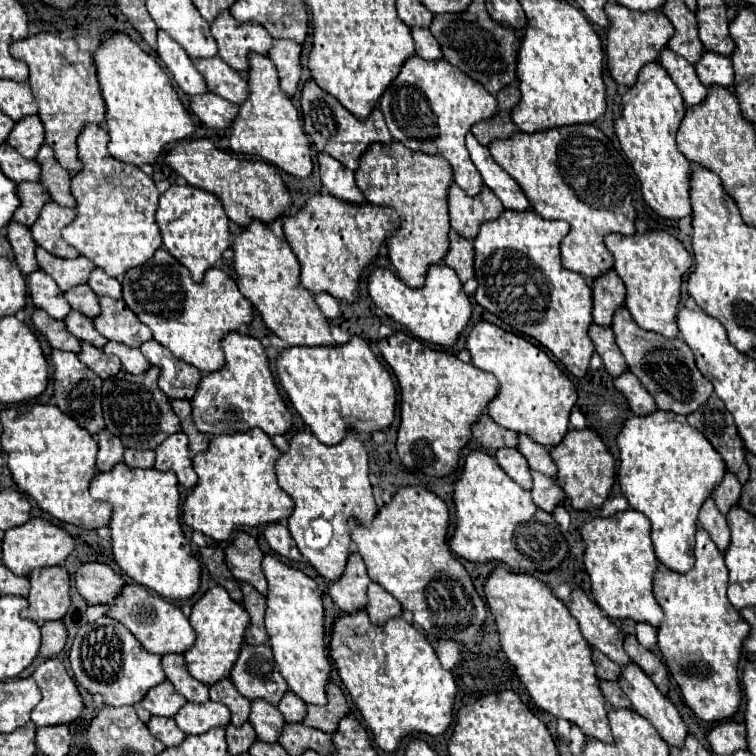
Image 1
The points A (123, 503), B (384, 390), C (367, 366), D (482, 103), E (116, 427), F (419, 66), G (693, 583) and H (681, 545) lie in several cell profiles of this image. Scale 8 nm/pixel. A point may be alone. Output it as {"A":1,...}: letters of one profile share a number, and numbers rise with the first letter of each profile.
{"A":1,"B":2,"C":2,"D":3,"E":4,"F":3,"G":5,"H":6}

